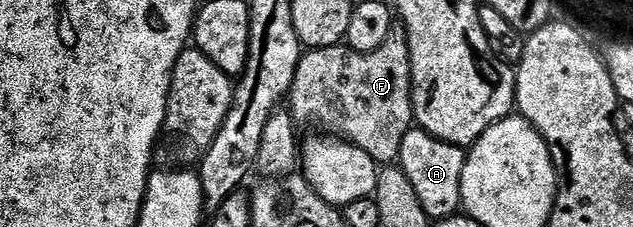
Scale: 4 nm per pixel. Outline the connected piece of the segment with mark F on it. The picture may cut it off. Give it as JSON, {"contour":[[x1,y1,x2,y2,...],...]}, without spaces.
{"contour":[[391,29,388,40,384,40,382,47,371,54,356,54,346,48,303,53,296,68,296,76,292,80,288,109,299,127,319,126,322,129,319,131,349,142,351,146,357,146,368,156,372,156,375,163,397,163,402,152,404,136,415,125,410,88,409,44,406,42,405,29]]}

